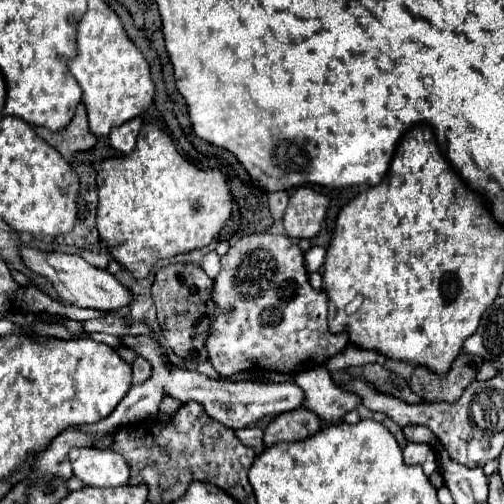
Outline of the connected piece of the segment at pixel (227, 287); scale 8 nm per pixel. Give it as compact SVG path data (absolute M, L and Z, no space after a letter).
M252 233L238 239L226 255L220 259L222 269L214 277L212 301L218 311L210 321L206 351L210 353L210 363L222 377L230 377L240 371L256 371L268 365L278 369L288 369L292 361L292 371L302 373L320 367L328 357L340 353L348 345L346 333L330 333L326 323L326 295L324 291L314 291L308 283L308 273L304 269L304 253L286 235L272 233Z

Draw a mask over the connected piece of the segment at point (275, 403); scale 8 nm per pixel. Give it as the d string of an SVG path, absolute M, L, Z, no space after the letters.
M120 335L120 341L128 349L142 355L152 365L152 373L140 387L132 387L126 393L126 397L118 403L118 407L106 419L102 419L102 421L98 421L94 425L80 425L78 429L82 429L82 431L92 431L92 433L100 435L100 433L106 433L106 431L110 431L110 429L114 429L118 425L126 425L126 423L156 417L158 415L158 405L162 403L162 399L166 395L172 397L172 399L178 399L181 403L188 403L189 401L202 403L210 417L216 417L218 421L222 421L230 429L244 429L246 425L250 425L252 421L262 419L264 415L286 413L286 411L298 409L302 405L302 399L304 399L302 389L298 385L294 385L294 383L256 383L256 381L210 379L210 377L206 377L206 375L202 375L198 371L178 369L176 365L172 365L152 337L146 337L146 335Z

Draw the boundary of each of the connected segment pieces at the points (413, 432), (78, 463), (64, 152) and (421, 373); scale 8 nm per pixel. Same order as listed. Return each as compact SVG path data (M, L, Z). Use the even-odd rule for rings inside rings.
M406 425L402 431L404 431L406 441L410 441L410 443L426 443L432 447L438 445L438 437L424 425Z
M74 447L70 451L74 477L90 487L120 487L130 481L128 461L112 451L98 447Z
M82 103L78 105L76 115L70 121L70 125L66 127L66 131L52 133L50 129L36 129L36 133L48 145L52 145L68 163L72 161L74 153L78 153L78 151L90 151L96 145L96 137L88 129L88 117L86 117L86 109L84 109Z
M460 353L448 375L436 375L424 367L416 367L410 379L410 389L426 403L436 401L454 403L460 399L462 391L474 381L480 365L482 365L480 357Z

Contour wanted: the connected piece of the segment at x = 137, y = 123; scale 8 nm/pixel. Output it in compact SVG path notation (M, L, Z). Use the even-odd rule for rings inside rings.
M136 117L136 119L130 119L126 121L126 125L120 125L118 129L114 129L110 133L110 145L122 153L130 153L136 145L136 137L138 137L138 131L142 127L142 119Z

